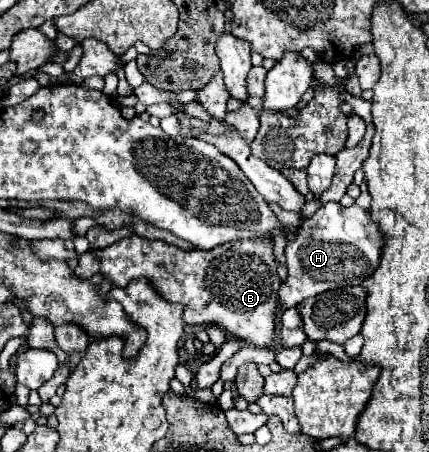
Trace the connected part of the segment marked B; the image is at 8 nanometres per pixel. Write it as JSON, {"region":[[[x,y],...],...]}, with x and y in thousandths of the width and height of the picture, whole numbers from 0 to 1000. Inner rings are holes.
{"region":[[[312,518],[312,522],[303,522],[303,527],[284,527],[284,531],[266,535],[266,540],[247,544],[247,549],[238,549],[238,553],[205,553],[205,558],[214,558],[219,566],[228,566],[228,575],[233,575],[233,606],[242,611],[242,619],[256,619],[261,633],[284,637],[284,633],[294,633],[303,619],[345,615],[345,619],[359,628],[359,637],[373,637],[373,650],[378,650],[387,664],[429,673],[429,677],[434,677],[434,686],[429,686],[429,708],[434,708],[434,717],[499,717],[499,721],[513,721],[513,726],[522,726],[536,743],[545,743],[545,748],[555,748],[555,752],[564,752],[564,757],[573,757],[573,761],[587,761],[587,765],[597,765],[597,770],[634,770],[639,757],[643,757],[643,690],[648,690],[648,637],[653,637],[653,619],[648,619],[648,606],[643,606],[648,584],[643,584],[639,562],[634,562],[634,531],[611,531],[611,540],[583,535],[583,531],[559,531],[559,535],[517,540],[517,544],[503,544],[503,549],[494,549],[494,553],[471,558],[471,553],[420,553],[415,544],[396,544],[396,540],[378,535],[378,531],[340,531],[340,527],[326,527],[326,522]]]}

